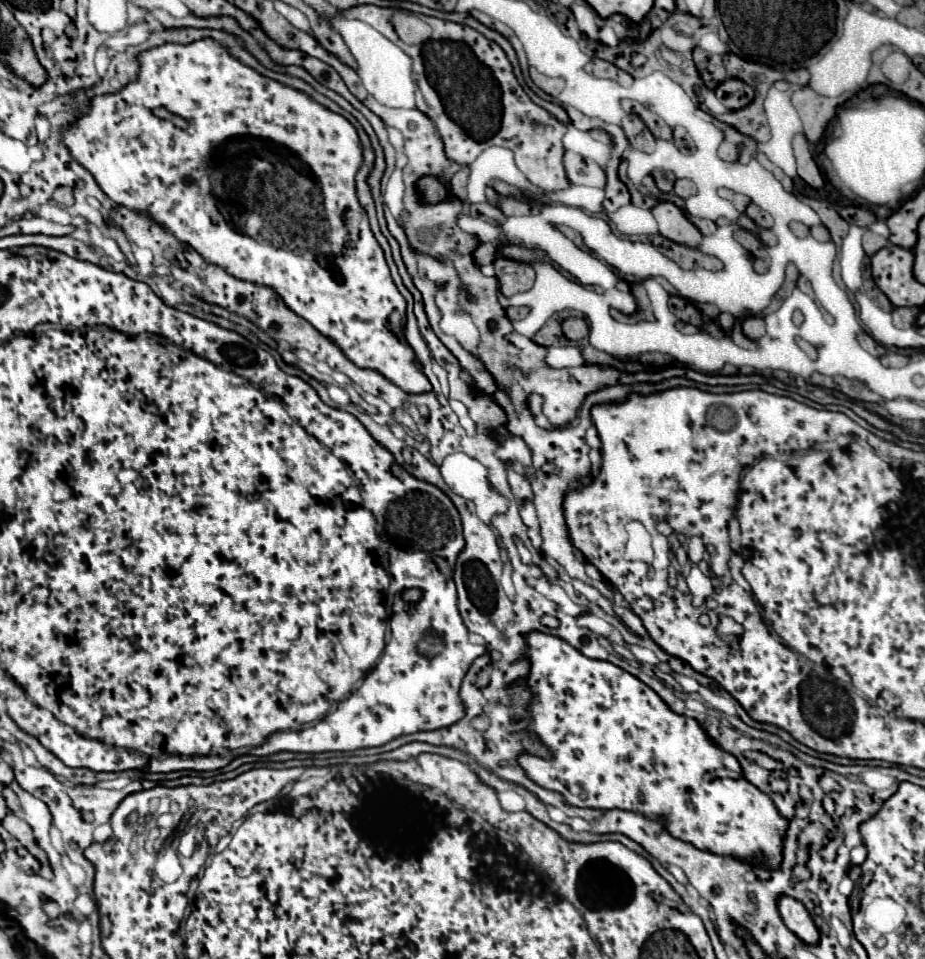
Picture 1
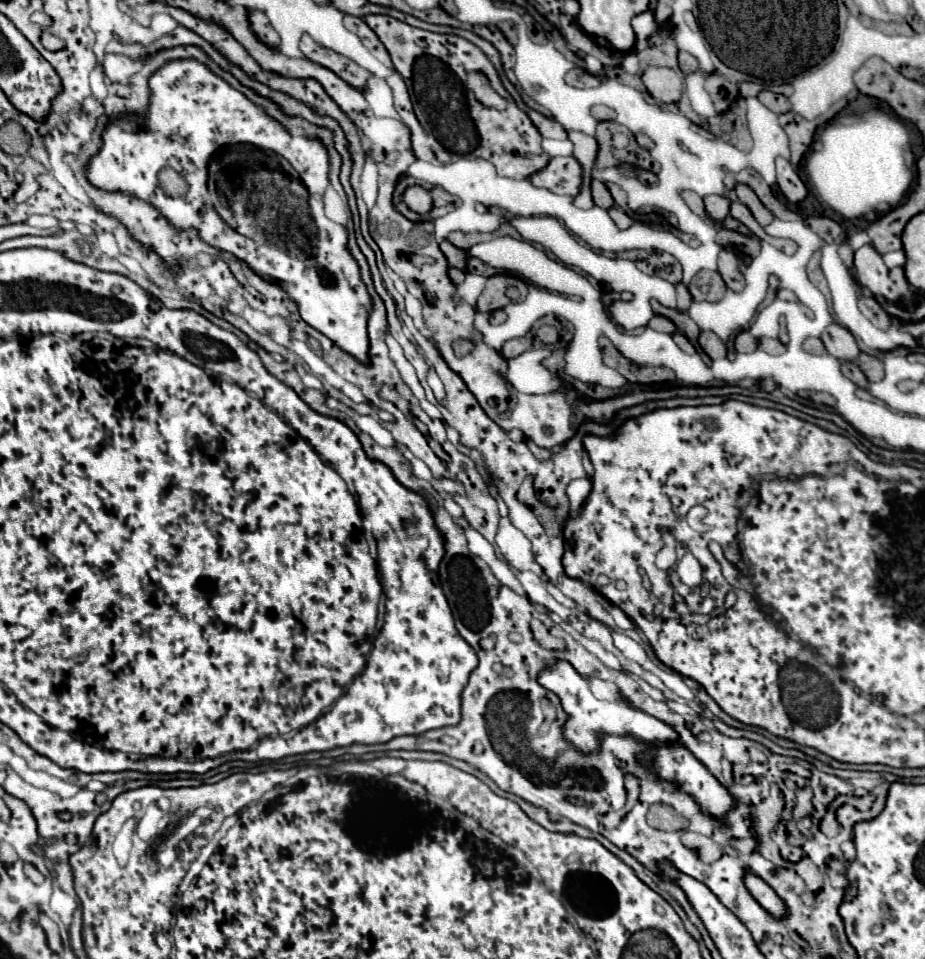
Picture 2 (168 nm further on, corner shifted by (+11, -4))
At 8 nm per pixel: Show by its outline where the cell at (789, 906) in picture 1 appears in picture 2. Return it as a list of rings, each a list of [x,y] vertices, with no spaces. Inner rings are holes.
[[[748,873],[744,877],[744,883],[748,887],[748,891],[752,893],[752,897],[776,919],[784,919],[784,915],[788,915],[788,911],[784,911],[784,901],[774,893],[774,889],[770,885],[766,885],[760,877]]]

